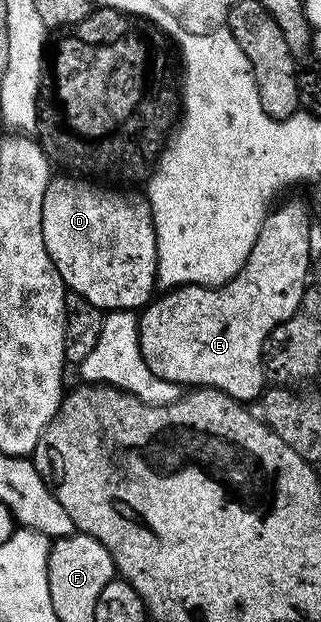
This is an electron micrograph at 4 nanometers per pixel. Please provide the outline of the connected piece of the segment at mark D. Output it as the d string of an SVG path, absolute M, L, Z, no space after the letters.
M72 175L63 176L51 178L41 210L45 248L61 279L73 294L84 297L103 311L145 308L153 300L158 274L158 250L150 200L138 191L105 187Z

